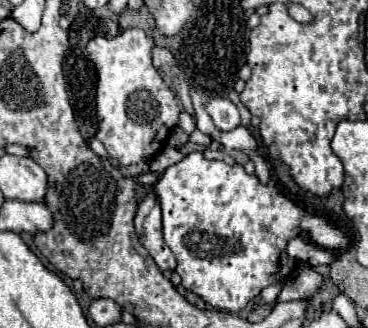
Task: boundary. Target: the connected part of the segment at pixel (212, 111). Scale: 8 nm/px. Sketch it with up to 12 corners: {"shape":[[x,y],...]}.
{"shape":[[213,98],[205,110],[221,132],[239,126],[239,110],[229,98]]}

